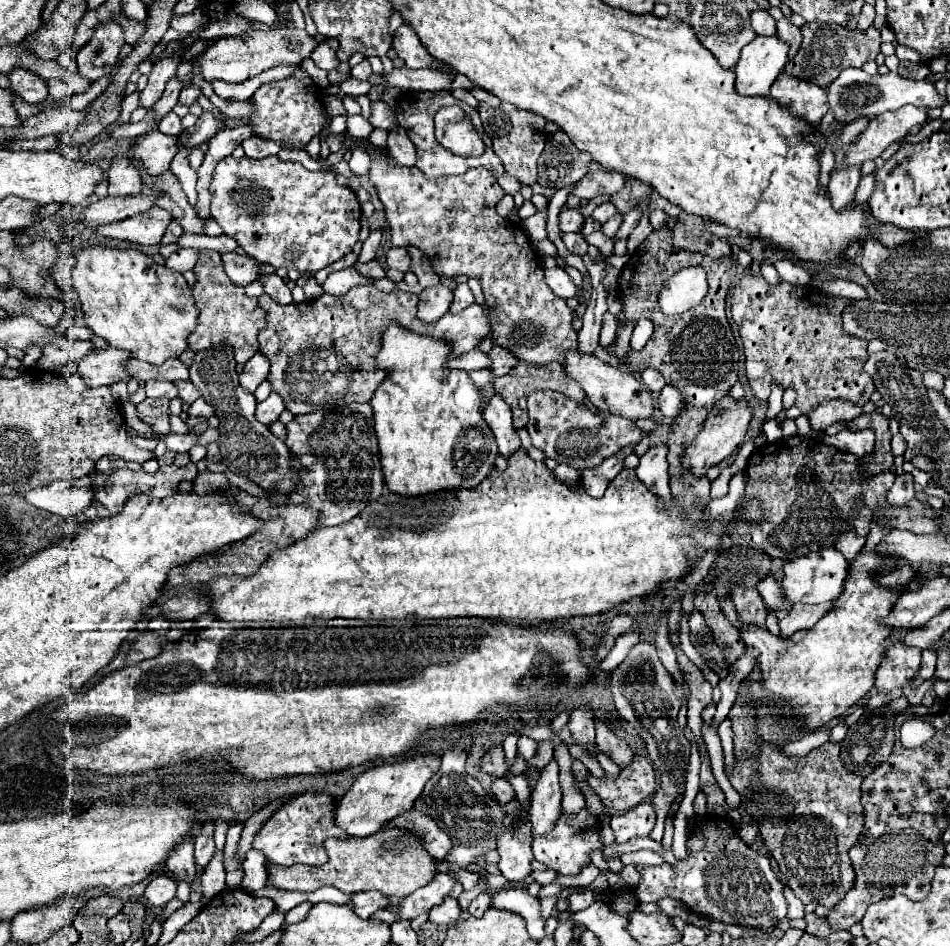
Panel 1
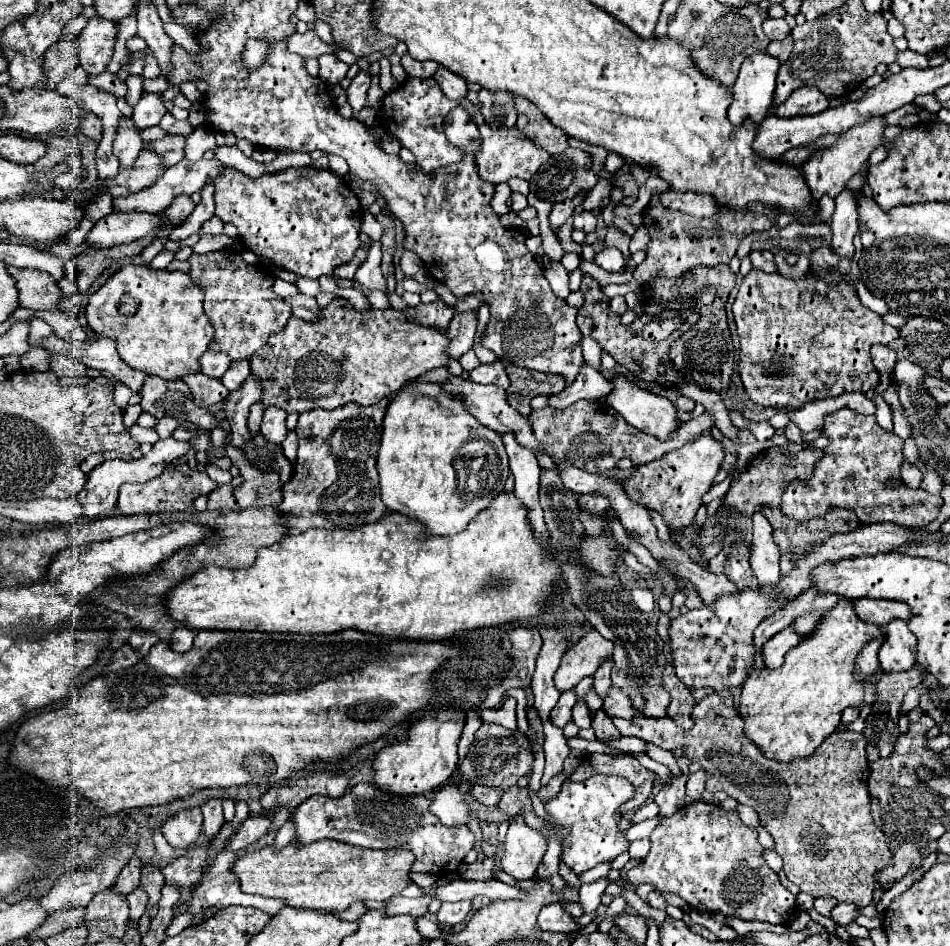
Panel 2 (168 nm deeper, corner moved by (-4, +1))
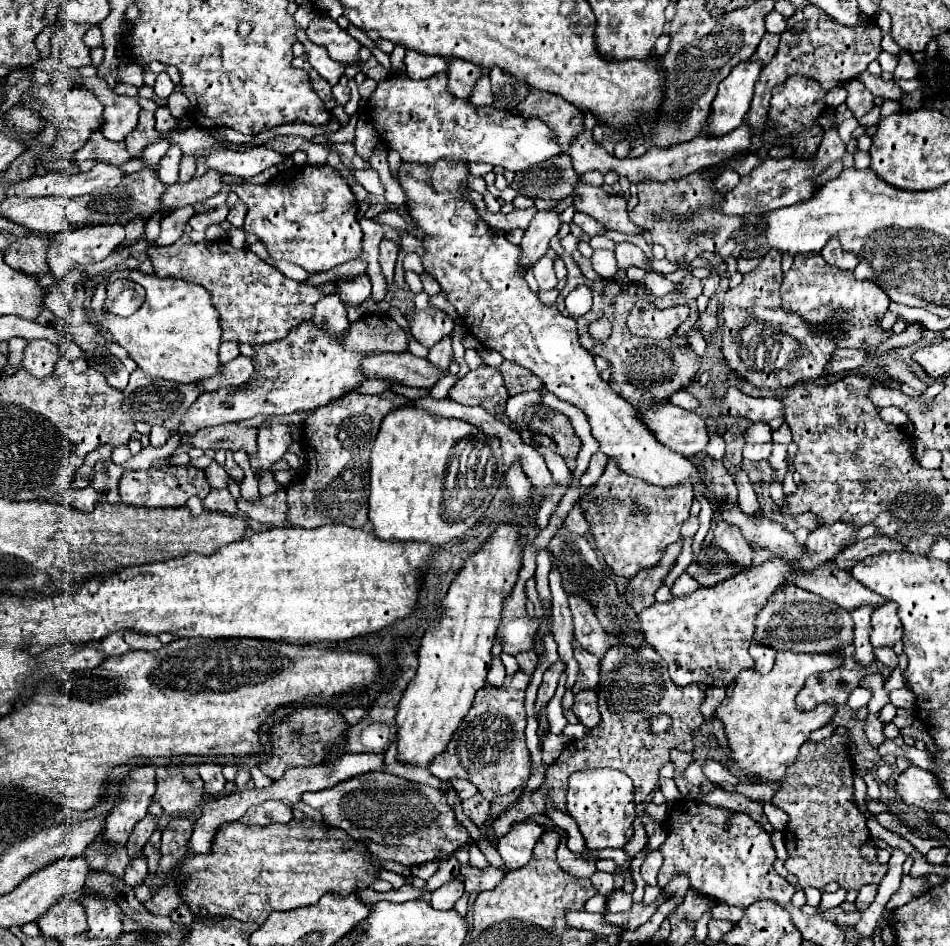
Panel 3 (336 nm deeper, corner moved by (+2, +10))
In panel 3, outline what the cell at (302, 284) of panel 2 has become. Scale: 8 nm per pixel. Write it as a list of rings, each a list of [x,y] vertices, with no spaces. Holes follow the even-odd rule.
[[[358,274],[352,280],[342,280],[342,282],[338,282],[336,288],[338,288],[338,296],[348,306],[362,304],[372,292],[372,284],[366,274]]]

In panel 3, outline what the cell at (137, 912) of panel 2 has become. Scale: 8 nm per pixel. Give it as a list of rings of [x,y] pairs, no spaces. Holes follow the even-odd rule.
[[[140,856],[128,864],[124,884],[130,888],[136,888],[138,884],[144,884],[144,880],[146,880],[146,860],[144,856]]]

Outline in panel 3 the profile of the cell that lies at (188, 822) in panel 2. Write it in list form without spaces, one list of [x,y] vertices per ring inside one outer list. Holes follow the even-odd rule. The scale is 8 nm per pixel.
[[[168,766],[156,768],[156,792],[152,802],[158,802],[170,818],[188,818],[194,816],[194,810],[202,802],[202,780],[196,772],[196,766]]]

